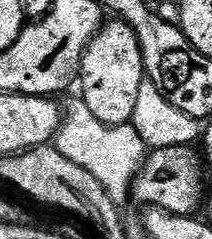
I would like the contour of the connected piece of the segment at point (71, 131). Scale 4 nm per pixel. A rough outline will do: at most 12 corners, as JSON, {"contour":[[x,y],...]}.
{"contour":[[83,96],[61,98],[66,158],[117,208],[148,148],[131,123],[104,125]]}

